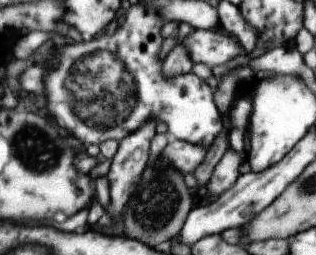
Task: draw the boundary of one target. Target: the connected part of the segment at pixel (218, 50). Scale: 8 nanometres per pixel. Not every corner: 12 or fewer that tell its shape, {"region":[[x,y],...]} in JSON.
{"region":[[193,29],[181,41],[189,59],[223,66],[239,44],[219,31]]}

